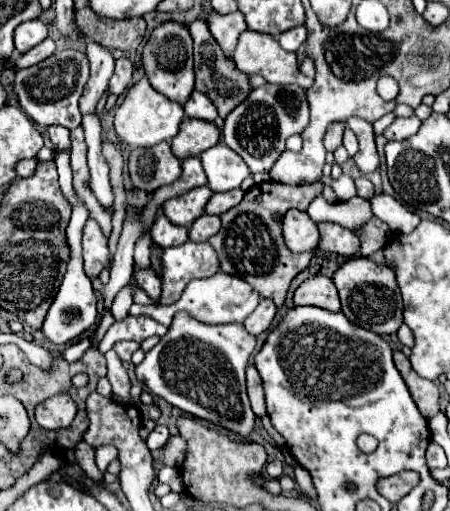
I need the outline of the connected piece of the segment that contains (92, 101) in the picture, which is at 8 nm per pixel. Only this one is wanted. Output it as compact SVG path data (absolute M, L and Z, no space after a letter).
M88 42L86 56L90 62L90 78L88 78L88 84L80 98L80 112L94 112L96 102L108 88L116 58L112 56L112 52L108 48L104 48L102 44L96 44L96 42Z

